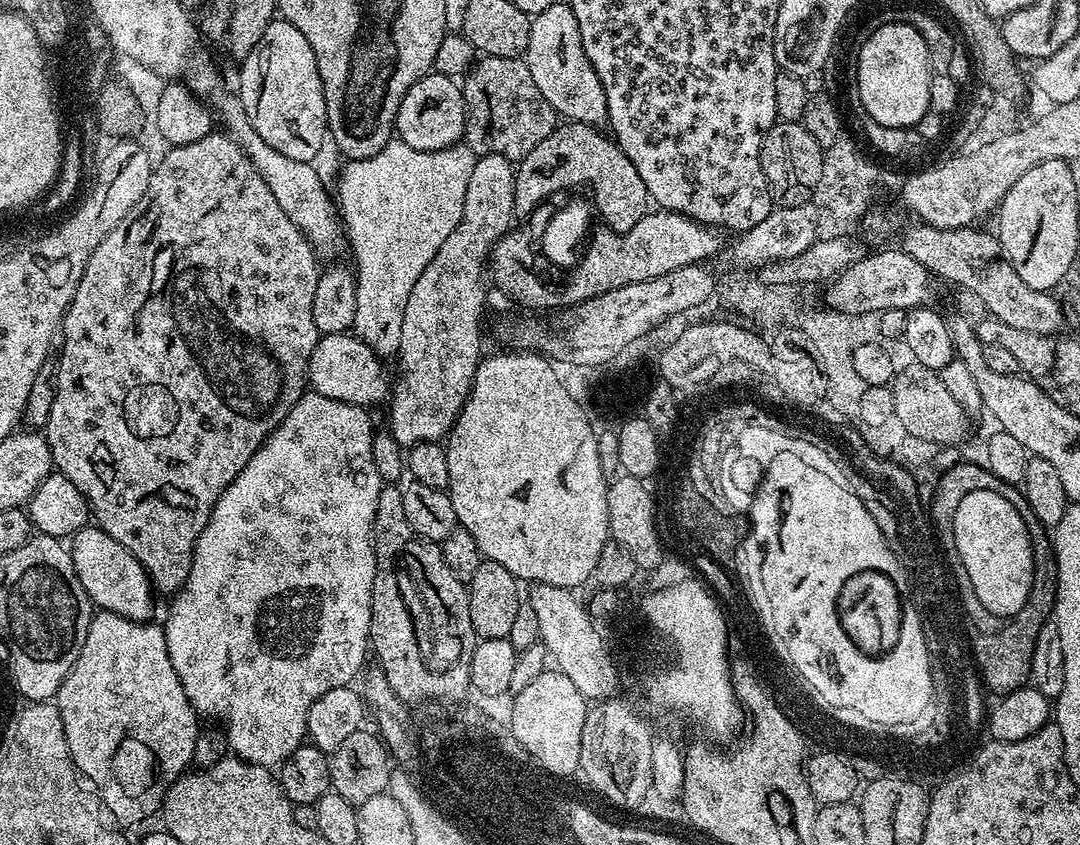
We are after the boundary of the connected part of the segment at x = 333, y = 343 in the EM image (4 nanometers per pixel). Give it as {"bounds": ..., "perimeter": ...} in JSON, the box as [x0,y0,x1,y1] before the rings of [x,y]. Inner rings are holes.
{"bounds":[308,332,390,406],"perimeter":[[[348,332],[321,336],[308,359],[308,379],[311,391],[338,402],[361,406],[383,405],[390,396],[390,380],[384,373],[385,361],[377,356],[360,337]]]}

